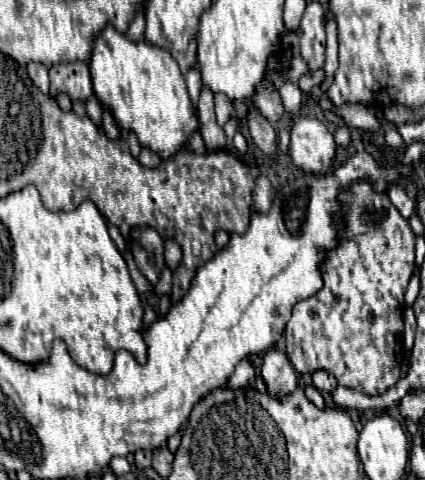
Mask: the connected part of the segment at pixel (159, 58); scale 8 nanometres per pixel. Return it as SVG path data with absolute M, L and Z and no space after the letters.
M108 26L92 42L88 68L100 106L112 112L118 128L136 132L140 144L150 146L162 160L180 152L188 136L198 130L198 118L190 106L184 76L170 52L144 40L128 40Z

